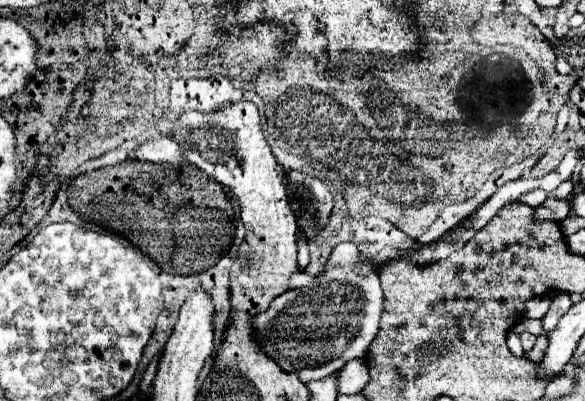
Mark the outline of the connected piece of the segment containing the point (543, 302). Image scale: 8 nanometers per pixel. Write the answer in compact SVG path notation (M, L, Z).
M554 294L542 296L542 298L532 298L532 300L526 304L526 318L542 318L542 316L548 312L552 300L554 300Z

